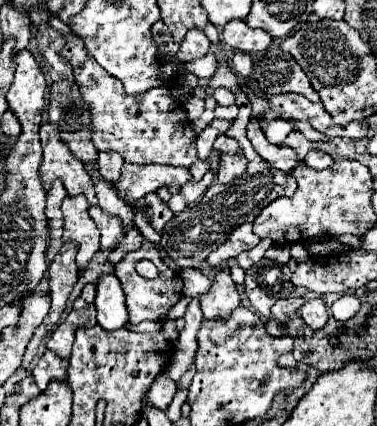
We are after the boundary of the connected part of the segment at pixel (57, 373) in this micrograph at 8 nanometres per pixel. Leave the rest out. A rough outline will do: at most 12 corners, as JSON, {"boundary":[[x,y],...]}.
{"boundary":[[53,350],[41,356],[37,372],[39,390],[51,380],[67,380],[69,360]]}

